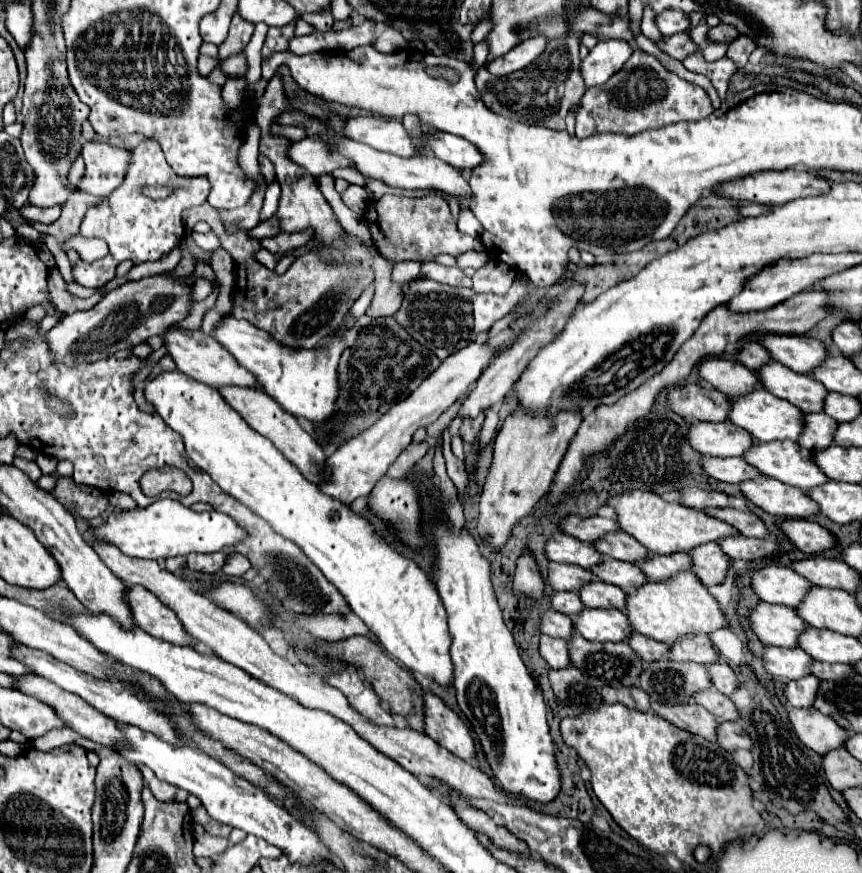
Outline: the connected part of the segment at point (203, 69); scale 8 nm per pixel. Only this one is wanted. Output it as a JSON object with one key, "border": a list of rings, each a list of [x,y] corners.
{"border":[[[208,56],[198,58],[198,74],[202,74],[202,76],[208,76],[216,66],[218,66],[216,58],[208,58]]]}

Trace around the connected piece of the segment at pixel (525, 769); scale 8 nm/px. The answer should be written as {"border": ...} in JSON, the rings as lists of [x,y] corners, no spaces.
{"border":[[[436,528],[434,536],[438,550],[434,580],[442,604],[448,612],[448,628],[452,638],[450,656],[454,664],[454,688],[458,706],[468,718],[478,742],[482,744],[488,764],[492,766],[496,786],[528,800],[550,802],[560,792],[560,770],[554,760],[554,744],[546,724],[546,706],[540,688],[532,680],[524,662],[520,662],[520,654],[514,644],[512,632],[506,628],[502,620],[502,612],[498,608],[490,582],[490,564],[478,552],[478,544],[474,542],[474,538],[464,530],[452,532],[446,528]]]}

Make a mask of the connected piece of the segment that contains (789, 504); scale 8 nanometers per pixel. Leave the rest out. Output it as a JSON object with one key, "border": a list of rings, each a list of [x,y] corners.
{"border":[[[760,476],[752,482],[742,482],[740,490],[750,502],[774,516],[812,518],[820,514],[820,506],[804,490],[784,486],[784,482],[776,482],[774,478]]]}

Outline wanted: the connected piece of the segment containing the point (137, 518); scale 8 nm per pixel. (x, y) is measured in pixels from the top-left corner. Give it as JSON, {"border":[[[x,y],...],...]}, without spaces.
{"border":[[[158,500],[148,508],[136,508],[128,512],[112,512],[104,524],[96,526],[82,534],[86,542],[92,538],[100,538],[116,544],[124,554],[134,558],[172,558],[172,556],[188,556],[190,552],[210,554],[216,550],[224,550],[228,546],[236,546],[246,540],[250,534],[228,514],[210,510],[210,512],[194,512],[192,508],[182,506],[176,500]]]}

